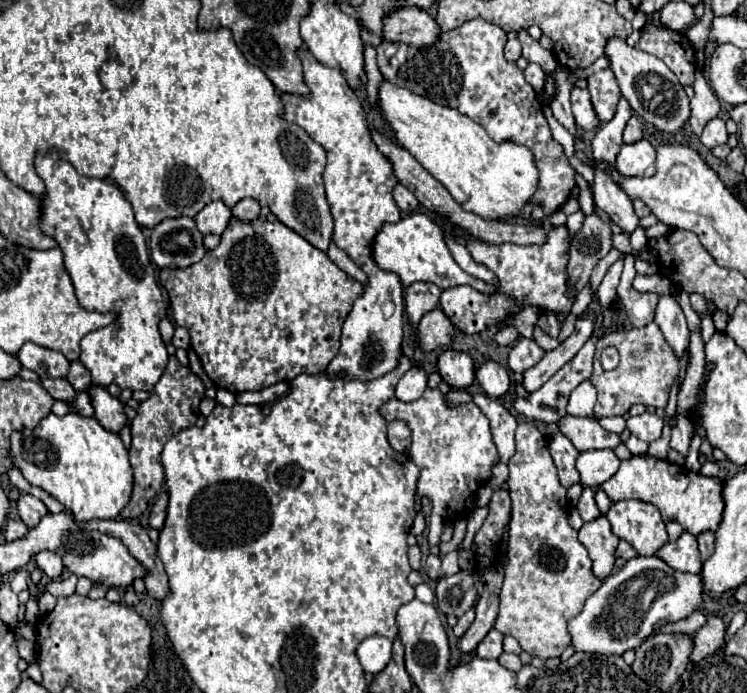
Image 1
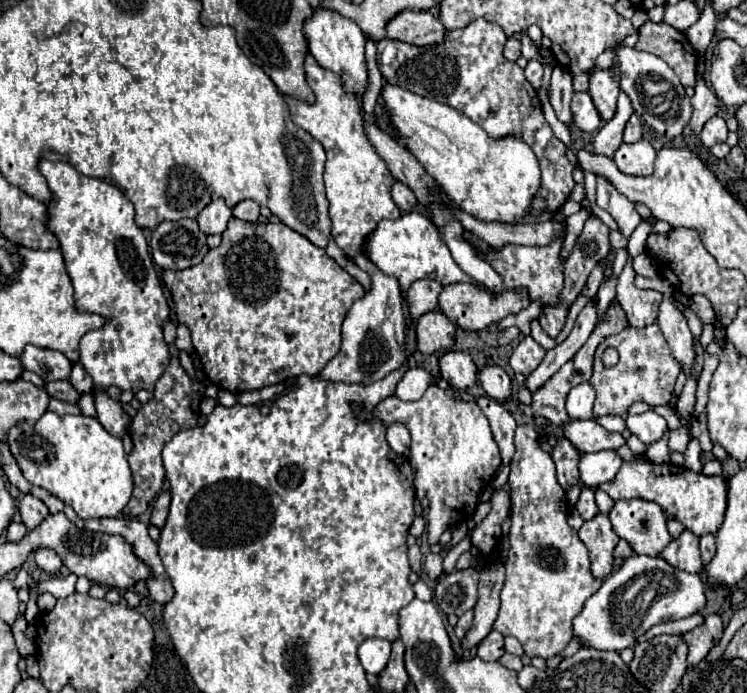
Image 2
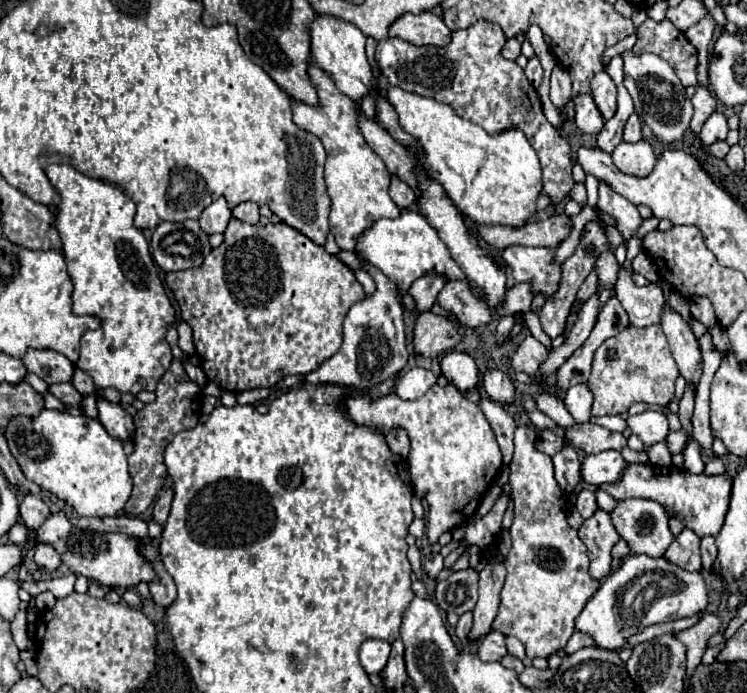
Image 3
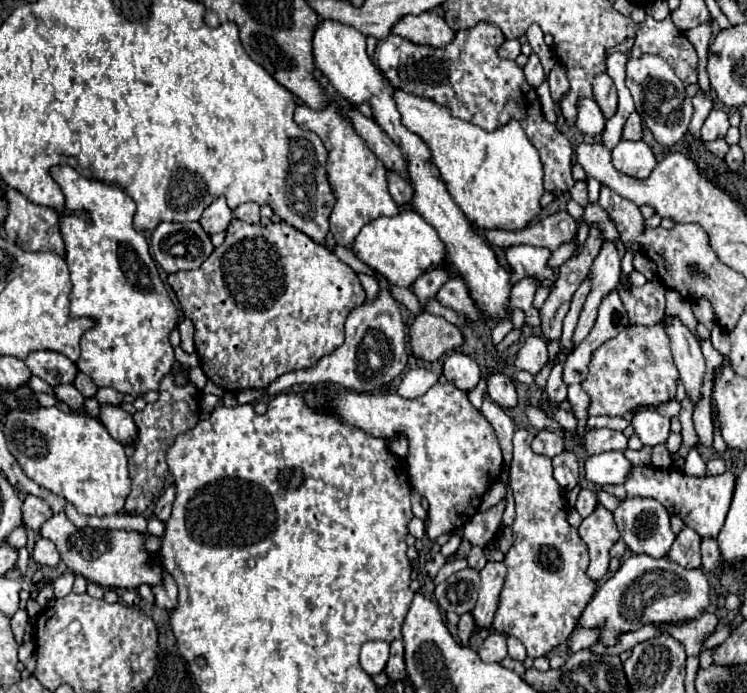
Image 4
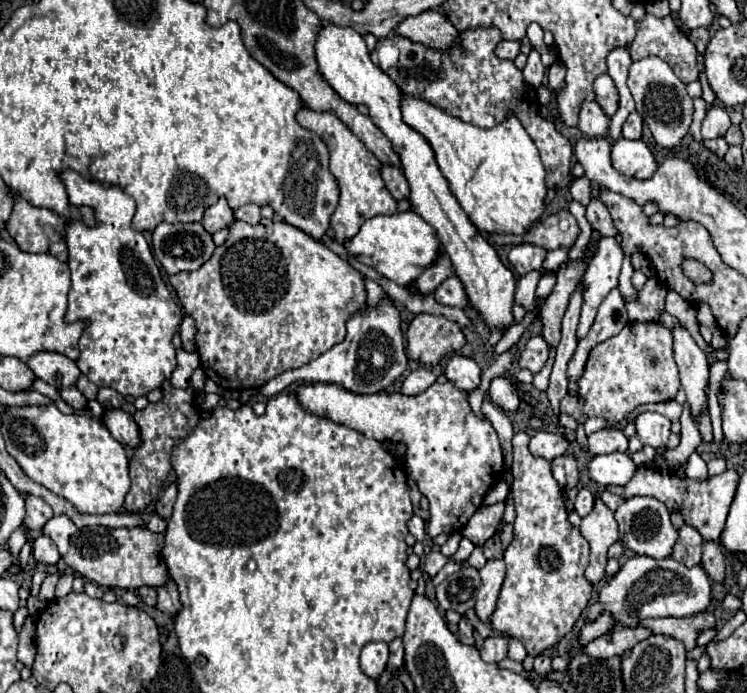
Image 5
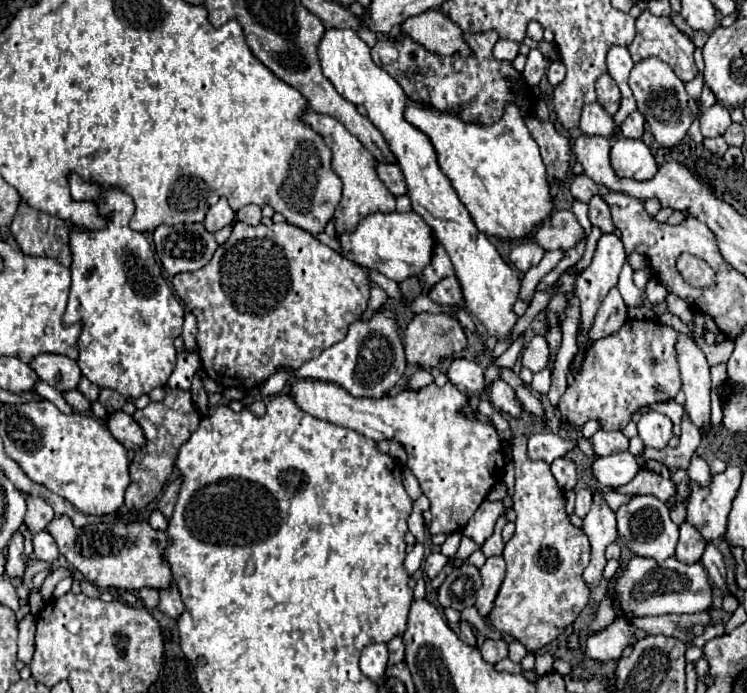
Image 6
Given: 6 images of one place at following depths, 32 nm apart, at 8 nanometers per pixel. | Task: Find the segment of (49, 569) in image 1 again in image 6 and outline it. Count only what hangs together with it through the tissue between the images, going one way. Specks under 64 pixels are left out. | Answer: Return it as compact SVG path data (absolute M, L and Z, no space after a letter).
M46 530L34 534L34 554L38 560L46 560L46 562L58 560L58 546Z

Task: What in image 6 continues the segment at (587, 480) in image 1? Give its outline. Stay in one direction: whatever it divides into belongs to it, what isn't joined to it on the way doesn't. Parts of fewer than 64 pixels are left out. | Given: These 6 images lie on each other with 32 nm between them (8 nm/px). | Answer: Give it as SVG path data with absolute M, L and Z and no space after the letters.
M620 452L616 456L600 456L594 460L594 476L602 486L610 488L620 488L626 486L642 466L638 464L636 456L630 452Z

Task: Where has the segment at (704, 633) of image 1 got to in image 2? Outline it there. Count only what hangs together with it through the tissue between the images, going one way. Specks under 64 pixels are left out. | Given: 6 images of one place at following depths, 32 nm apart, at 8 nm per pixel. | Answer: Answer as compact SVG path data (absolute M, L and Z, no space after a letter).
M706 614L700 626L682 634L682 640L688 644L688 666L690 668L694 668L708 654L708 650L716 644L716 640L722 638L722 630L724 626L722 626L720 616Z

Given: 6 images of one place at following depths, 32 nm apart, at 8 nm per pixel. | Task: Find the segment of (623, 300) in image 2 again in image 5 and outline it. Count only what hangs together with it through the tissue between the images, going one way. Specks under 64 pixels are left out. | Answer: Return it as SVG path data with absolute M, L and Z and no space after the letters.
M650 278L646 286L640 290L636 302L626 302L628 318L632 322L656 322L664 310L664 298L668 290L660 280Z

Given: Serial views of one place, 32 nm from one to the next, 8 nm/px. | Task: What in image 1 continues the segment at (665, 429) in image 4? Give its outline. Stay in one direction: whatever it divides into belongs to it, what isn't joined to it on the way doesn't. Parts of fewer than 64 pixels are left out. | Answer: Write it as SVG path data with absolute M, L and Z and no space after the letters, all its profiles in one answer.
M644 412L640 416L630 416L626 420L626 424L628 424L628 430L636 438L640 438L640 440L644 440L644 442L650 444L650 442L654 442L654 440L660 438L662 428L664 428L664 418L656 416L654 412Z

